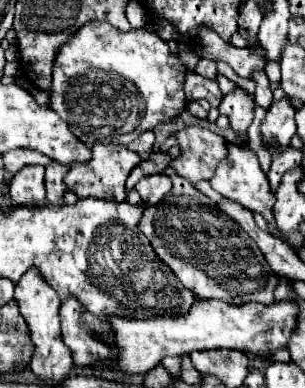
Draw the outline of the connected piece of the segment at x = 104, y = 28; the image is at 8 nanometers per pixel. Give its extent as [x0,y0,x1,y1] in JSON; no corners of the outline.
[49,22,187,146]

